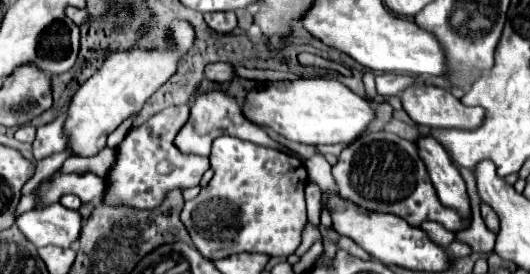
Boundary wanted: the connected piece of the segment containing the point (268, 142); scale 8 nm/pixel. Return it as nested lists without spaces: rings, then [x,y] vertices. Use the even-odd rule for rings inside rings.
[[[212,91],[212,93],[206,93],[206,95],[198,95],[190,107],[190,119],[186,121],[186,125],[180,129],[180,133],[176,135],[176,147],[182,151],[182,153],[194,153],[194,155],[202,155],[202,157],[208,157],[210,155],[210,147],[212,147],[212,141],[216,137],[222,135],[230,135],[242,139],[242,141],[250,141],[250,143],[258,143],[258,145],[264,145],[264,147],[274,147],[278,149],[280,145],[268,137],[268,133],[250,123],[244,115],[242,115],[242,109],[238,107],[236,99],[222,93],[222,91]]]

